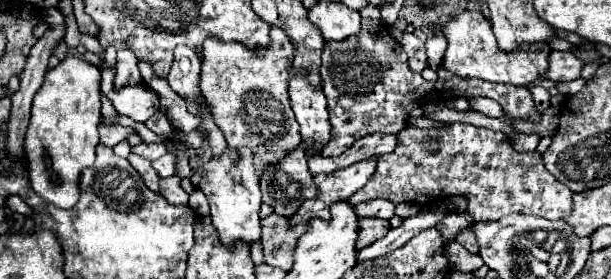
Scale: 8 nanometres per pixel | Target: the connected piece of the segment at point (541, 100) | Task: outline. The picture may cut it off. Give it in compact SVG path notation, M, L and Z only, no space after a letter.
M533 85L533 87L531 87L531 95L533 96L535 106L540 113L543 113L543 111L550 107L551 95L548 90L541 87L541 85Z

